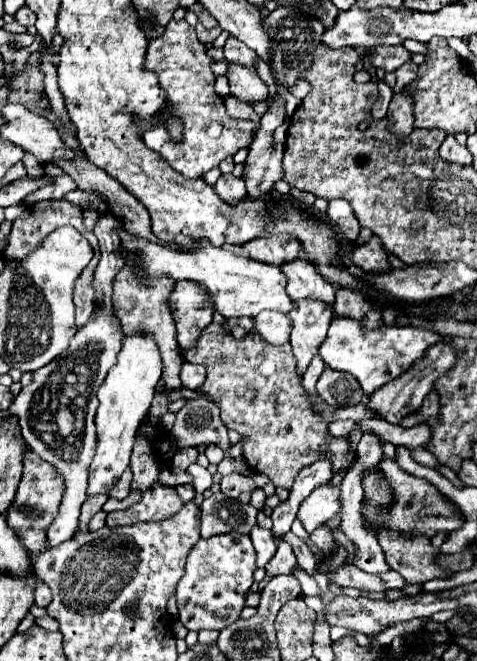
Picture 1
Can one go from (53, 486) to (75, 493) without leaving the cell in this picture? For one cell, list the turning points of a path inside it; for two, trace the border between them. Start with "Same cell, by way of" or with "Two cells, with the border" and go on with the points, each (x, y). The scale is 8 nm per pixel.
Two cells, with the border (34, 452), (59, 470), (66, 485), (58, 515), (49, 527)

